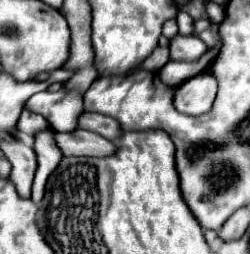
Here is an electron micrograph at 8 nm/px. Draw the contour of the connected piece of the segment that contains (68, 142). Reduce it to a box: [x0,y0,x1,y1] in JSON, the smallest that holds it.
[54,130,114,156]

